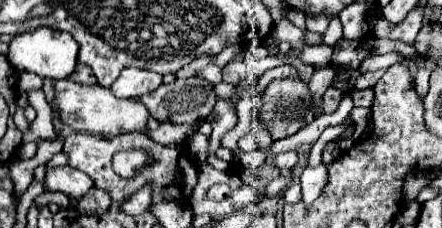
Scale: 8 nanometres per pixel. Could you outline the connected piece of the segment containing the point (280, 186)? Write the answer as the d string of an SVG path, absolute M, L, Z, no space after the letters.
M279 176L273 179L265 188L265 196L267 197L277 196L280 192L284 191L287 188L287 186L290 185L291 182L292 182L291 177L285 178Z

